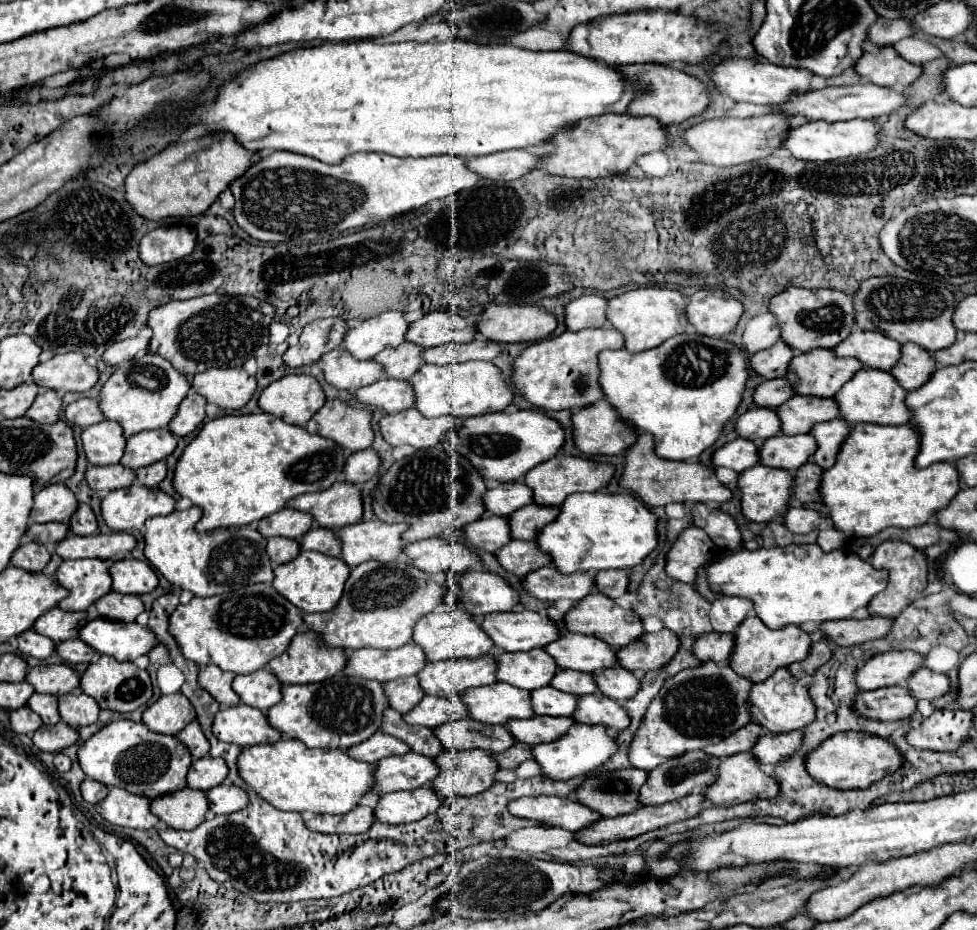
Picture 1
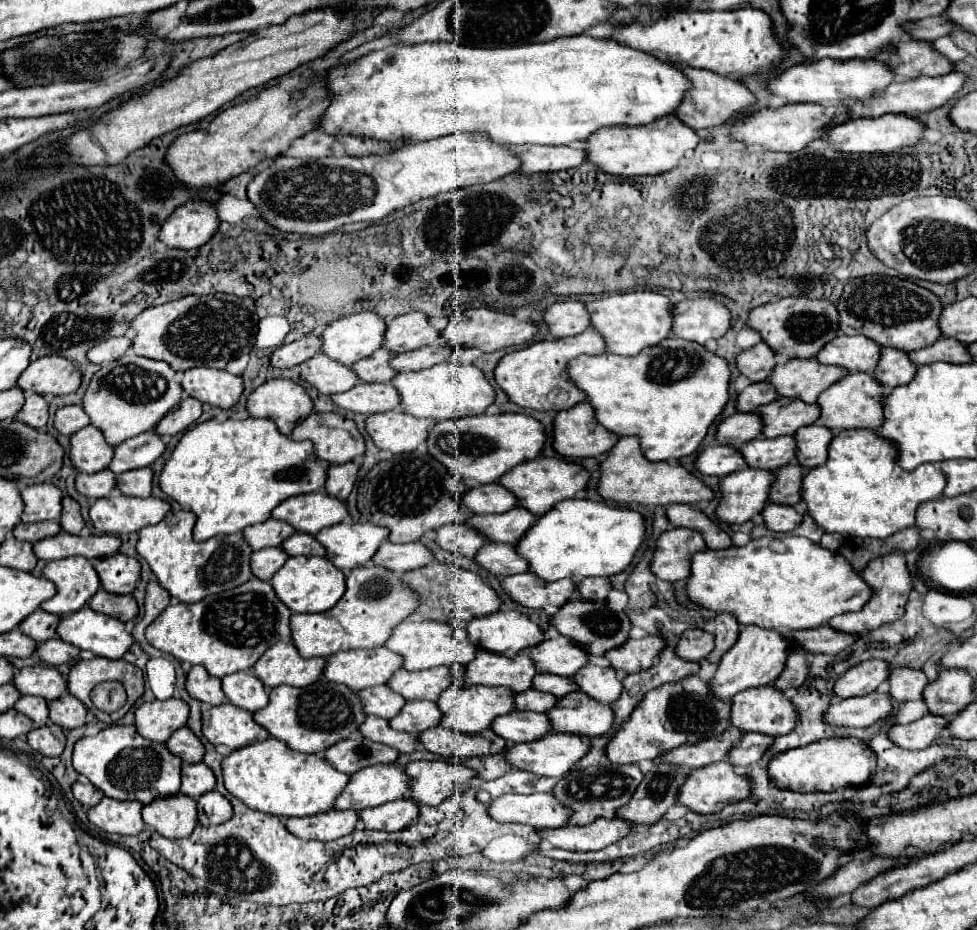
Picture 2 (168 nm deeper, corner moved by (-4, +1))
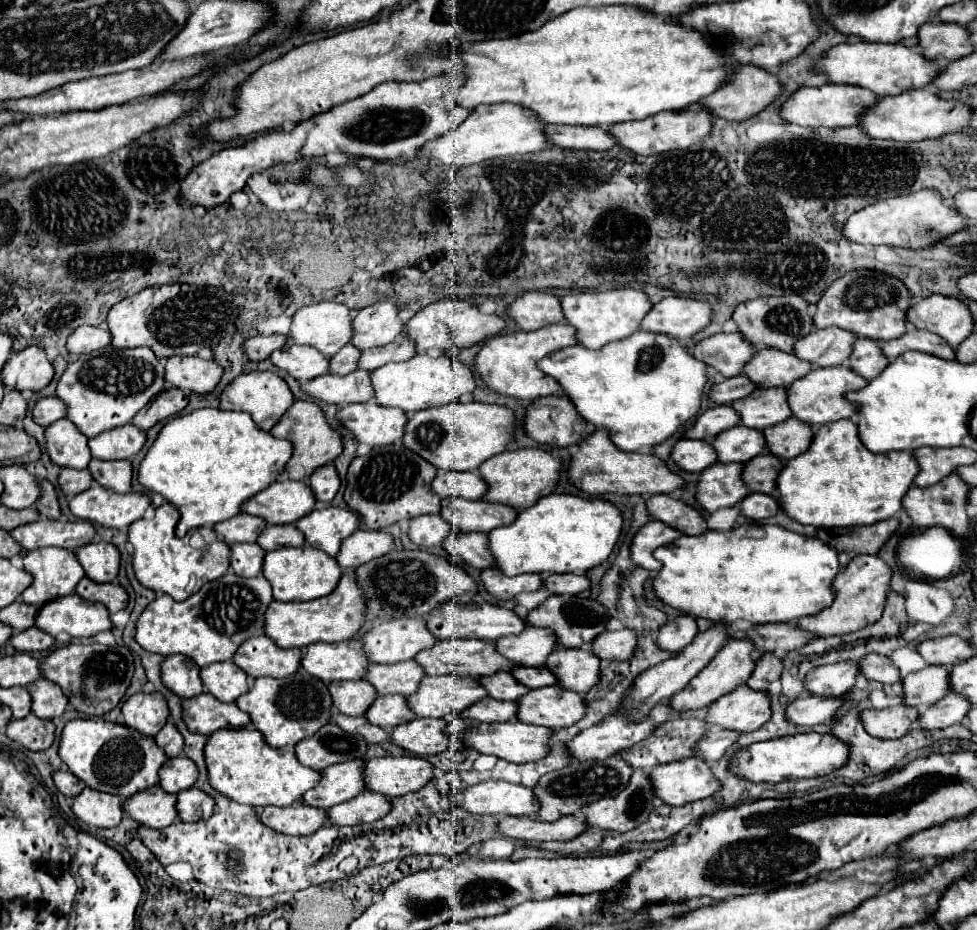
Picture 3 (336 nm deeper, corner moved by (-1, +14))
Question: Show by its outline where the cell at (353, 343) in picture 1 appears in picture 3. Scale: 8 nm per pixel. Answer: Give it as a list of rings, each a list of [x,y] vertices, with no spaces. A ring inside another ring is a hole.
[[[320,301],[302,307],[292,317],[290,343],[312,345],[326,357],[332,357],[352,341],[354,327],[350,309],[344,303]]]

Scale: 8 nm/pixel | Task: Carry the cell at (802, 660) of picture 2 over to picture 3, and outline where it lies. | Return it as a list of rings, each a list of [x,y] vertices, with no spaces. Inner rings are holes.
[[[762,653],[754,673],[746,681],[752,689],[766,689],[772,681],[778,681],[784,671],[784,661],[776,653]]]

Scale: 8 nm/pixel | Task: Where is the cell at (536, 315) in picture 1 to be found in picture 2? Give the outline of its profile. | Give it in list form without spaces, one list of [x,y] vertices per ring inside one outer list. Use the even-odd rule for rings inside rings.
[[[469,308],[463,312],[455,312],[449,318],[449,324],[445,330],[441,330],[441,338],[447,340],[451,348],[477,348],[481,352],[495,352],[509,346],[521,346],[527,344],[537,334],[537,326],[531,322],[519,320],[513,314],[505,314],[491,308]]]

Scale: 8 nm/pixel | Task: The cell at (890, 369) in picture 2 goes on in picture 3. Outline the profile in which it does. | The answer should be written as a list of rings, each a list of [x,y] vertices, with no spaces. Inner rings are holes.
[[[858,337],[854,343],[854,353],[848,359],[848,367],[860,373],[866,379],[874,379],[878,373],[882,373],[888,367],[888,357],[884,355],[878,341],[872,341],[868,337]]]

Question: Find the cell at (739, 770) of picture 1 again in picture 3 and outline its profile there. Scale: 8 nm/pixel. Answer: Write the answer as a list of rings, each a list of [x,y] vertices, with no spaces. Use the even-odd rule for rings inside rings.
[[[688,757],[660,765],[650,773],[652,785],[656,785],[656,797],[674,807],[712,797],[722,789],[720,781],[708,767],[708,761],[702,757]]]

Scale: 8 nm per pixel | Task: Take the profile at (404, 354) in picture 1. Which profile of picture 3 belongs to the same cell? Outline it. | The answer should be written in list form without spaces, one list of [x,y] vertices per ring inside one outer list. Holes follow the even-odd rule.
[[[352,343],[344,345],[340,349],[340,353],[336,353],[332,359],[330,359],[330,373],[336,373],[336,375],[348,375],[352,371],[358,369],[358,361],[360,361],[360,349],[356,349]]]

